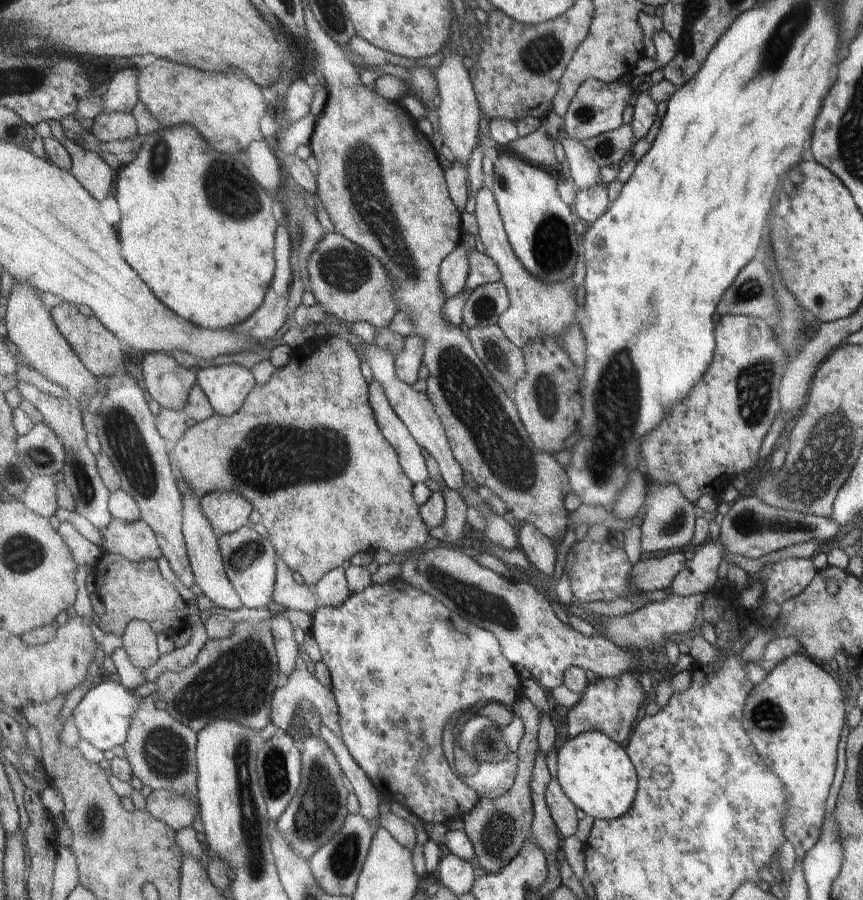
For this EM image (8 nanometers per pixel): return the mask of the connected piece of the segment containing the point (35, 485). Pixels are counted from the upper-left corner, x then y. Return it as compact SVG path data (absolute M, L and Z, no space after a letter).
M35 476L27 487L24 503L44 517L53 516L59 508L58 490L55 476Z

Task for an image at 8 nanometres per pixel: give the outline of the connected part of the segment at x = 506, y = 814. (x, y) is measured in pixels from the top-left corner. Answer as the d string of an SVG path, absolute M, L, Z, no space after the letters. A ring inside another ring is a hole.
M521 695L513 705L512 711L519 715L526 724L518 750L518 771L515 784L509 792L496 799L480 797L477 806L463 818L464 831L469 835L476 850L476 857L487 871L498 873L504 870L531 838L533 826L533 800L531 800L531 778L536 768L536 758L540 754L540 728L542 715L535 704L525 695Z

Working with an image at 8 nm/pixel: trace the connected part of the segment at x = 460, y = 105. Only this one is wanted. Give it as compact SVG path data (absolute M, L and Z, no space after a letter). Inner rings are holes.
M444 46L441 50L443 59L441 65L435 69L438 89L440 90L438 105L438 118L440 120L440 134L445 144L453 152L456 161L463 163L466 167L471 160L473 150L477 146L482 108L470 77L470 71L465 70L463 58L457 54L447 53Z

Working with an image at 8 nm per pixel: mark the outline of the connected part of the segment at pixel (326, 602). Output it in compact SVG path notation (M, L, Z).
M342 567L328 572L314 587L321 606L338 607L353 594L350 591L346 570Z

